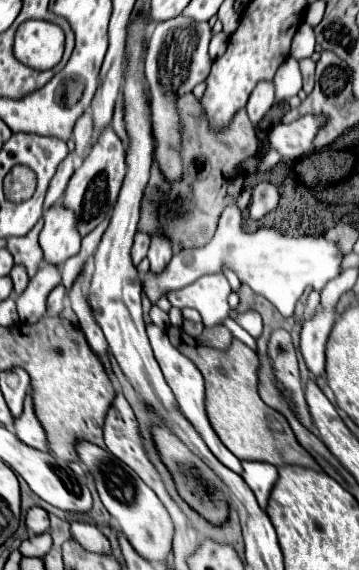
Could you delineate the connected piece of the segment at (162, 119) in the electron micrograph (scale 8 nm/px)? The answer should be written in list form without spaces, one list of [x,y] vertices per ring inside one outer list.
[[[176,16],[166,22],[158,22],[150,34],[144,74],[152,96],[154,136],[158,138],[156,158],[168,180],[178,180],[182,176],[182,162],[178,156],[180,142],[178,142],[178,120],[174,110],[174,98],[184,92],[190,92],[196,84],[204,82],[206,76],[210,74],[210,66],[212,66],[212,58],[208,56],[210,36],[212,30],[208,22],[194,22],[186,16]]]

